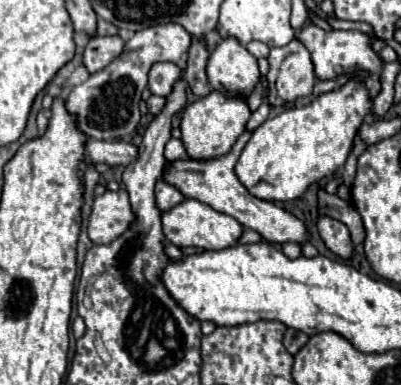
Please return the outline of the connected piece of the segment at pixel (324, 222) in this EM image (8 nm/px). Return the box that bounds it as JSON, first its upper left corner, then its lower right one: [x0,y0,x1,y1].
[318,217,352,259]

